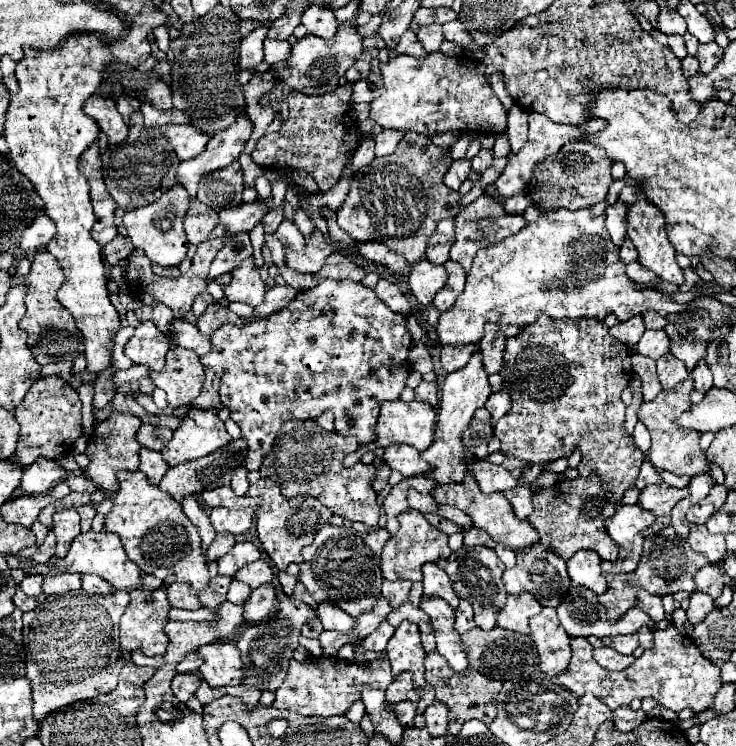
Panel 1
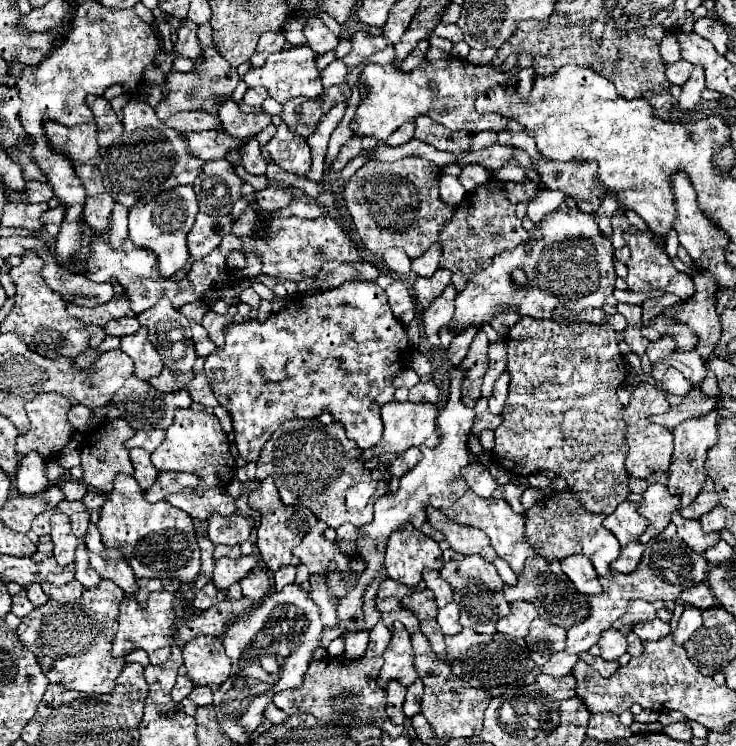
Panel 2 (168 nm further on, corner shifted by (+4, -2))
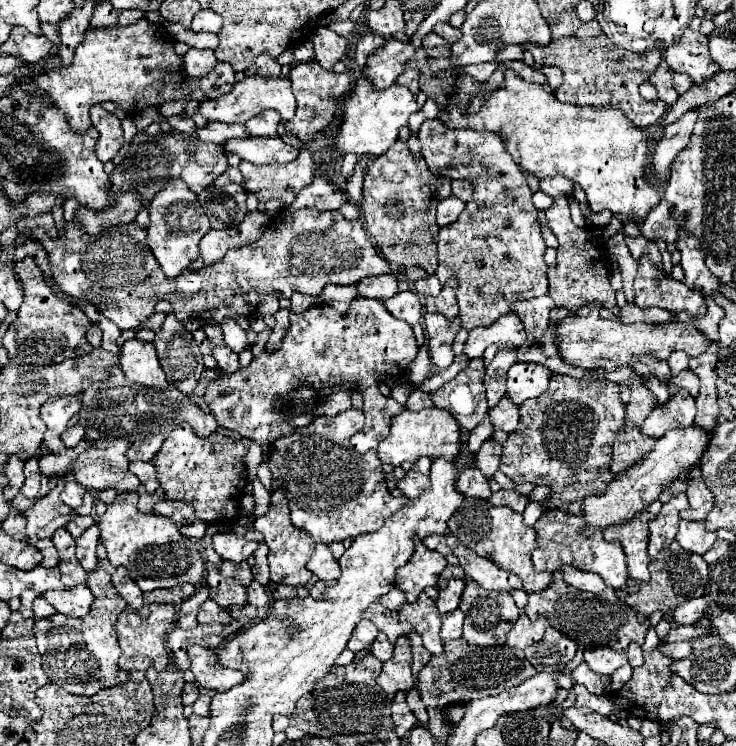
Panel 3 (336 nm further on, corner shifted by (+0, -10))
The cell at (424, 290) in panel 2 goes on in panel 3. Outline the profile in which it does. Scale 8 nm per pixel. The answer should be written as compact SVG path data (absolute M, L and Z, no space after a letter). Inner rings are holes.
M452 280L448 284L442 286L442 292L438 296L426 296L426 310L428 312L438 312L444 318L452 320L458 316L458 302L456 302L456 288L452 284Z

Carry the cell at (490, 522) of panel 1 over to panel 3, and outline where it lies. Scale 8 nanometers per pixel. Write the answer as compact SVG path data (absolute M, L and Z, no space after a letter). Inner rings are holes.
M466 498L464 504L448 520L448 530L470 550L478 552L480 556L490 558L492 562L500 564L504 570L514 572L522 580L524 590L528 594L530 592L540 592L540 590L544 590L544 586L550 584L552 572L534 570L532 560L530 560L532 548L536 548L536 530L526 526L522 522L522 514L512 512L512 508L492 506L488 500Z

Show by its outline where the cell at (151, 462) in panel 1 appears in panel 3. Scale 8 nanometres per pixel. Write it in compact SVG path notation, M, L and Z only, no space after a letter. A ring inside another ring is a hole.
M132 462L130 472L140 478L140 484L144 486L146 492L154 492L160 486L158 474L156 474L156 468L152 462Z

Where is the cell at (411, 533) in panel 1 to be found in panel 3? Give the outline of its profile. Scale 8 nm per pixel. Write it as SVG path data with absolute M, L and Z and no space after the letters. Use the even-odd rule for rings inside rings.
M418 542L408 564L396 572L396 586L406 594L408 602L416 602L424 588L438 584L438 578L446 564L448 562L444 556L440 556L440 552L434 552Z

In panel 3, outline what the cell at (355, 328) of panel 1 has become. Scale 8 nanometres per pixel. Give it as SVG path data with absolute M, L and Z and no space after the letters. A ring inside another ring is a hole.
M356 296L350 302L348 312L344 312L344 314L338 314L328 304L314 306L302 314L292 314L290 328L288 328L280 348L276 348L274 352L264 350L260 356L252 358L252 362L248 366L238 368L236 372L224 372L222 368L218 368L220 376L208 384L204 400L206 400L212 416L216 418L218 426L234 430L242 438L248 438L248 440L264 446L264 444L272 444L280 436L288 436L288 434L284 434L288 430L286 416L292 416L298 404L318 402L320 398L326 398L340 390L350 392L350 394L362 392L366 424L364 424L362 432L358 432L350 438L350 444L352 444L354 452L366 454L368 450L376 448L390 434L390 418L404 410L402 404L380 394L380 390L378 390L380 376L402 376L406 372L406 368L410 366L410 362L416 358L416 352L418 352L418 346L416 346L414 330L410 324L404 324L402 320L394 318L386 310L382 298Z

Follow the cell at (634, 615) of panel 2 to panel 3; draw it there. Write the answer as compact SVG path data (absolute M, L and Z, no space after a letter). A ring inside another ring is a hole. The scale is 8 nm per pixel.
M560 570L554 572L552 582L548 588L544 588L542 592L530 594L528 596L528 604L524 606L524 612L530 618L538 618L544 616L552 628L556 628L558 632L562 632L564 636L568 636L570 640L574 640L578 646L600 646L600 644L608 644L616 650L624 650L628 648L630 642L638 642L644 644L644 636L650 628L650 620L648 618L638 618L636 612L632 608L628 608L626 604L622 604L612 588L606 588L602 594L592 596L586 592L580 592L578 588L566 584L562 580Z

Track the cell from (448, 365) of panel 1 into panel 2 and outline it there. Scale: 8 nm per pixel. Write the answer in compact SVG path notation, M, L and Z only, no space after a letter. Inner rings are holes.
M466 328L464 332L456 334L456 338L452 340L450 348L446 350L446 354L448 354L448 360L450 360L454 366L458 366L458 364L464 360L464 356L468 354L470 342L472 342L472 338L476 336L476 332L478 332L478 330L480 330L480 328Z

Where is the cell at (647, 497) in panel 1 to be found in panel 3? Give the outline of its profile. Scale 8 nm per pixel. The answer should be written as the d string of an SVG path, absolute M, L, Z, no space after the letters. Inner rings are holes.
M676 494L662 506L660 514L654 520L648 522L648 528L650 528L648 554L650 554L650 558L656 558L656 554L674 540L676 528L678 528L678 522L680 522L678 514L684 508L688 508L686 494Z

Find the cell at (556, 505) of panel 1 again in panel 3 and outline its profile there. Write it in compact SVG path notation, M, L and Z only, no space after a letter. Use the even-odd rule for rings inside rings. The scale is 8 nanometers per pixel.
M560 508L546 510L534 524L534 528L538 532L538 548L532 552L534 568L554 572L560 566L570 564L578 570L588 570L588 572L600 574L602 580L606 582L606 586L610 586L614 590L626 590L628 571L624 550L616 542L606 542L600 530L596 530L592 536L584 536L582 522L586 522L584 516L574 516Z

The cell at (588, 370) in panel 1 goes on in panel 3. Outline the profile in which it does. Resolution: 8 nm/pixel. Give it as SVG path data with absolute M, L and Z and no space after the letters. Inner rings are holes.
M554 374L544 394L540 394L536 400L524 400L524 404L520 404L520 424L512 434L508 434L508 440L502 444L500 470L516 484L532 482L550 486L552 505L548 504L545 509L560 508L569 514L580 514L584 498L602 494L606 486L616 478L616 474L610 472L612 444L616 436L622 434L624 412L626 406L620 400L620 388L614 382L604 378L578 379L566 374Z

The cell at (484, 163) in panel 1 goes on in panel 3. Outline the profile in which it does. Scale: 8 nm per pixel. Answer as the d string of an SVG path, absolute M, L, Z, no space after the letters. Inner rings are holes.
M452 180L452 194L458 196L460 200L468 202L474 194L474 188L472 188L472 182L468 180Z

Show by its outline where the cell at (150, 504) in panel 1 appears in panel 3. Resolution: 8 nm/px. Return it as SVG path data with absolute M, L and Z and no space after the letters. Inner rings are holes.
M136 492L118 494L116 500L108 506L108 510L100 516L100 540L106 546L112 566L128 568L132 580L144 592L156 588L172 588L182 582L200 584L204 578L204 558L198 544L192 542L192 538L182 536L176 524L168 520L168 516L140 512L136 508L136 498Z

